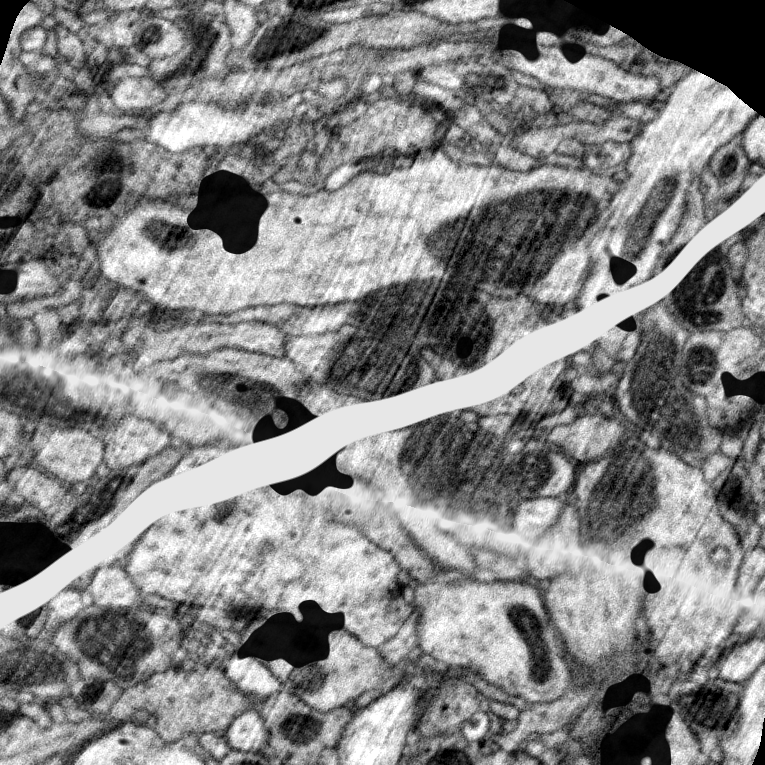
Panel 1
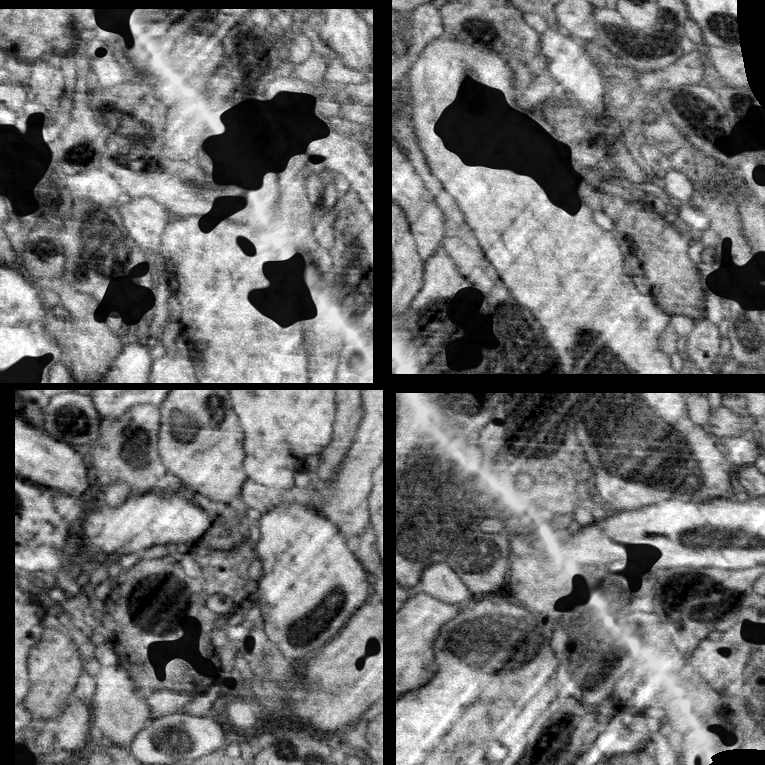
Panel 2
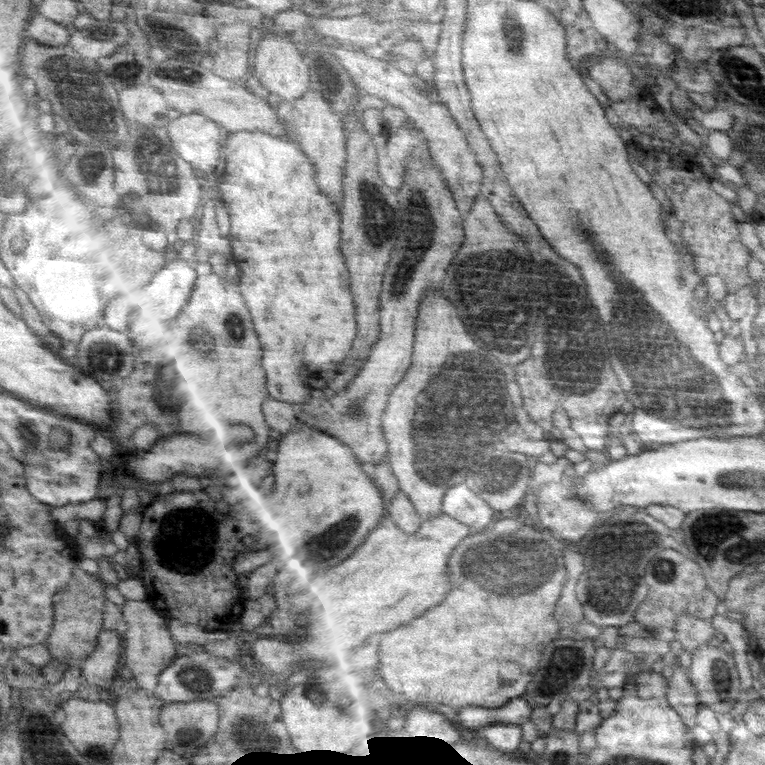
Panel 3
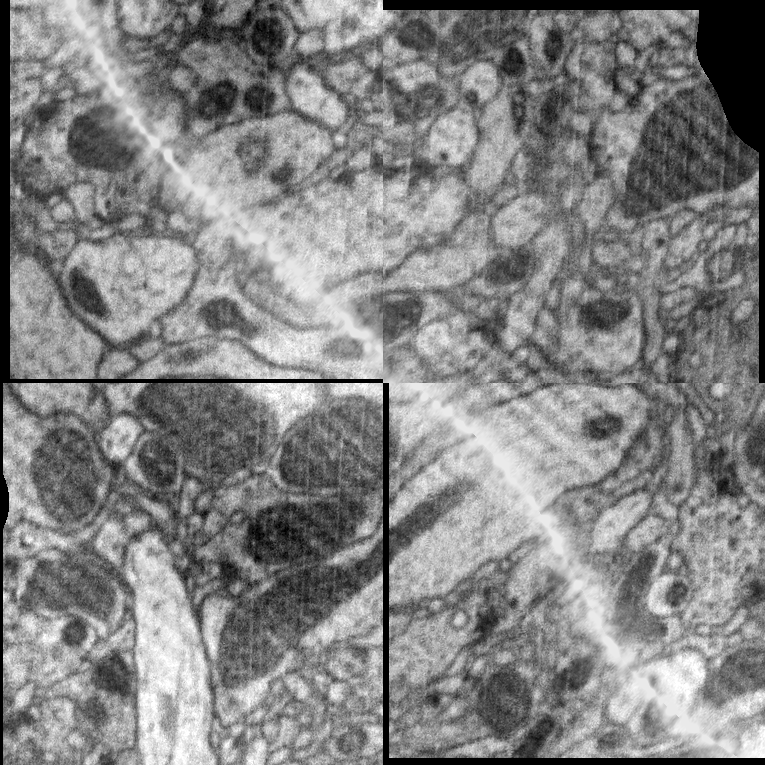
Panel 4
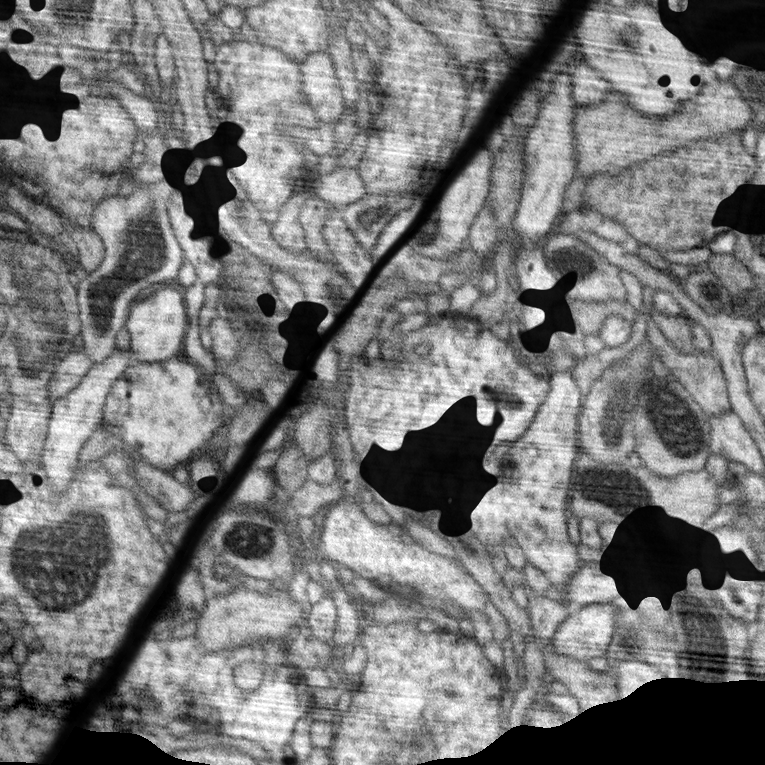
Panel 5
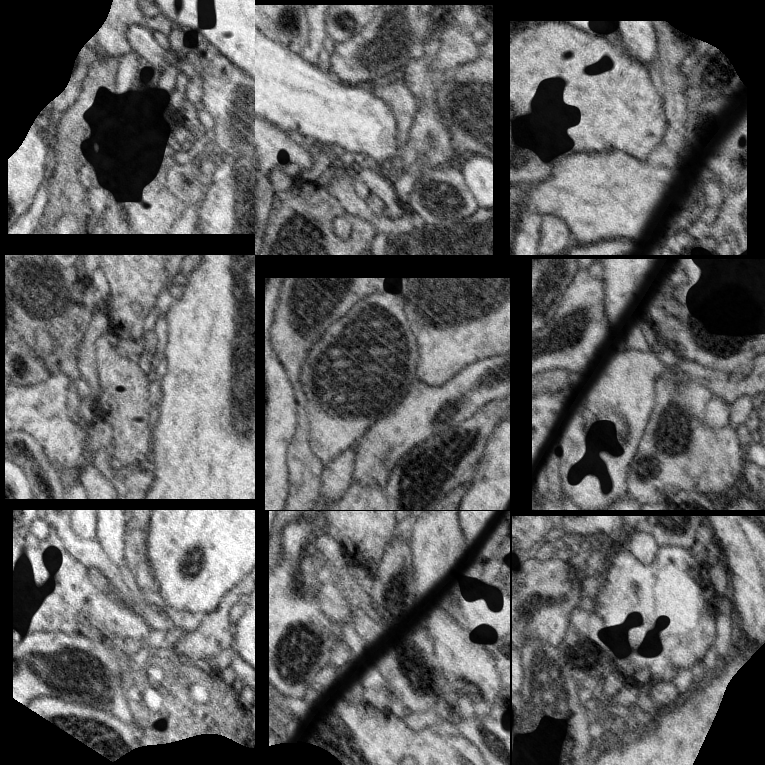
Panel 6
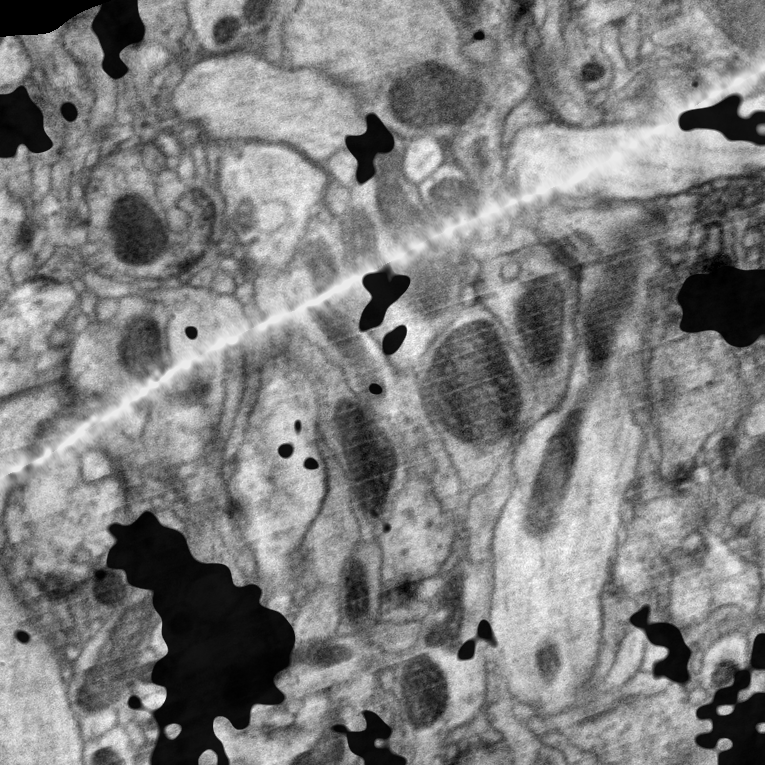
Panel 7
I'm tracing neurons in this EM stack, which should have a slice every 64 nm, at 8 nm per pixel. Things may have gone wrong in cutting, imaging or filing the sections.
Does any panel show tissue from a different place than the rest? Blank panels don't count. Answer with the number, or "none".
5

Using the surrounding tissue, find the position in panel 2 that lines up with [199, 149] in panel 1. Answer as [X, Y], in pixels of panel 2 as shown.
[566, 89]

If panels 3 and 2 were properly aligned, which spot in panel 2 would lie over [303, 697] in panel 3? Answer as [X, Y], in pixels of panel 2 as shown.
[277, 757]

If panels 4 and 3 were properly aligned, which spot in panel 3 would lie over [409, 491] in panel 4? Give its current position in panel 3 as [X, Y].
[547, 230]

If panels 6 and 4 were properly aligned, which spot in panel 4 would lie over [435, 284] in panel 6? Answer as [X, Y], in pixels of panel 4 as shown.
[231, 446]

